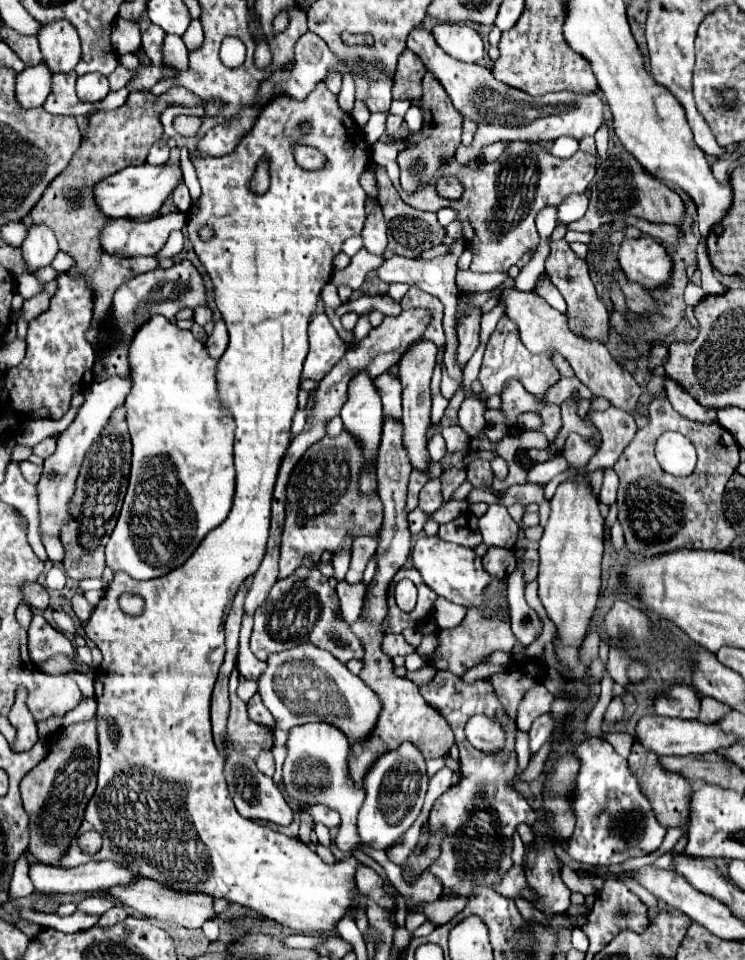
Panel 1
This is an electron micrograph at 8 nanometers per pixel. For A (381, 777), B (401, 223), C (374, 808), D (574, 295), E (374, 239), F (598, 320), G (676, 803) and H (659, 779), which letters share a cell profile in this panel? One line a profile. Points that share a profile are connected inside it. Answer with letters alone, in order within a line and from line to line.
A C
B
D F
E
G H

